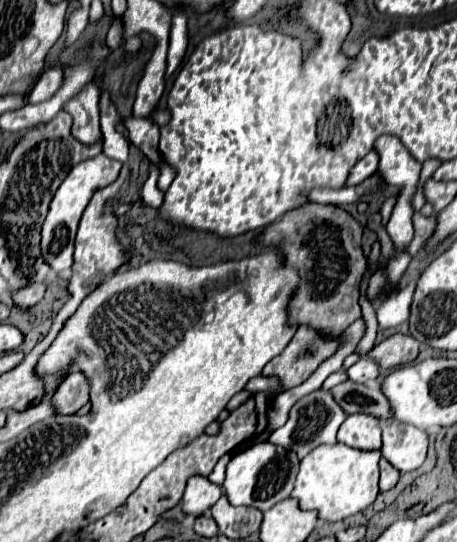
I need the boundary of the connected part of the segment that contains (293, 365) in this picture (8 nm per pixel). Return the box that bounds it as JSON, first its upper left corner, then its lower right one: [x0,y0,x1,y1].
[262,326,338,390]

